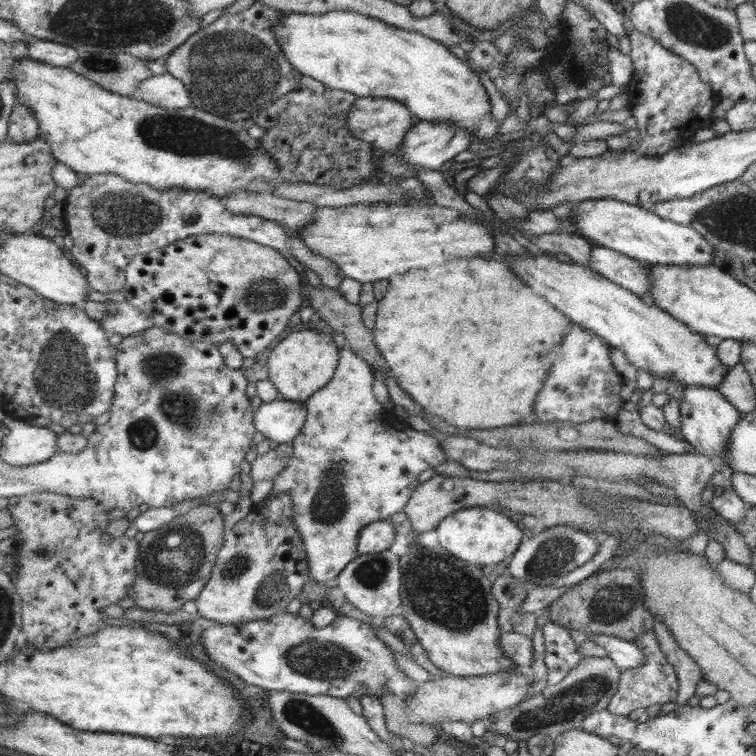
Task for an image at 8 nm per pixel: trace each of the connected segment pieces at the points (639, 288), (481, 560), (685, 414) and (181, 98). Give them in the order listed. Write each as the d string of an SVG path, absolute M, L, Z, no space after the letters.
M595 245L588 266L637 296L645 297L650 293L647 263L629 258L611 248Z
M483 506L463 508L444 520L435 530L441 546L465 562L489 569L499 562L508 562L522 543L523 530L500 511L487 510Z
M689 386L682 390L681 400L678 400L682 438L692 446L695 453L702 454L709 459L714 457L724 461L729 432L739 422L742 414L732 404L725 401L725 398L720 396L716 390L699 388L699 386Z
M169 72L144 80L139 85L137 98L168 109L189 108L193 105L186 86Z

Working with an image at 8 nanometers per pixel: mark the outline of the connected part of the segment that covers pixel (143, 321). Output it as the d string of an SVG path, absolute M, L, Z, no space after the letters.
M127 300L107 303L106 310L108 313L99 321L109 335L119 334L124 338L141 334L144 330L155 326L151 316L141 312Z

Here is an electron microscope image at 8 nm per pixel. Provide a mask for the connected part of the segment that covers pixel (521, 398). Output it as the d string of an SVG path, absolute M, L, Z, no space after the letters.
M477 257L460 258L459 262L447 262L441 266L435 266L433 270L407 271L405 276L392 276L388 279L388 285L384 297L378 300L378 313L376 326L373 328L374 339L381 355L385 358L385 367L391 371L395 382L409 392L424 410L433 416L439 416L446 422L457 426L460 430L467 429L491 429L507 428L520 424L526 424L533 419L534 404L545 388L545 382L549 380L551 368L557 362L557 356L563 352L564 334L571 318L560 309L555 308L548 300L539 296L534 288L531 288L514 270L507 261L485 260Z

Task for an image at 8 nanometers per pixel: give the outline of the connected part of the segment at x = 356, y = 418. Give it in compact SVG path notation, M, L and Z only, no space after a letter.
M349 346L340 349L340 364L337 368L336 376L325 388L305 402L309 413L307 414L307 422L305 422L301 434L293 439L292 445L294 451L289 466L284 468L273 479L272 491L265 498L267 501L269 501L269 499L279 499L279 497L285 493L293 499L294 515L292 516L292 520L294 520L296 524L298 533L301 535L305 550L308 554L307 560L308 564L310 564L310 576L317 582L324 583L327 582L327 580L338 578L341 571L360 555L360 536L364 527L367 527L368 524L375 521L387 521L393 514L404 512L406 504L409 503L413 492L415 492L419 486L419 474L423 474L423 472L429 470L429 468L434 469L436 466L439 466L439 464L443 464L447 459L441 443L435 436L432 436L429 432L419 432L419 430L411 428L405 420L398 419L390 410L383 408L383 403L377 402L377 398L375 398L375 394L373 394L373 382L375 382L375 378L377 378L377 374L373 372L371 365L363 360L361 356L357 356L357 354L353 352L353 349L349 348Z

